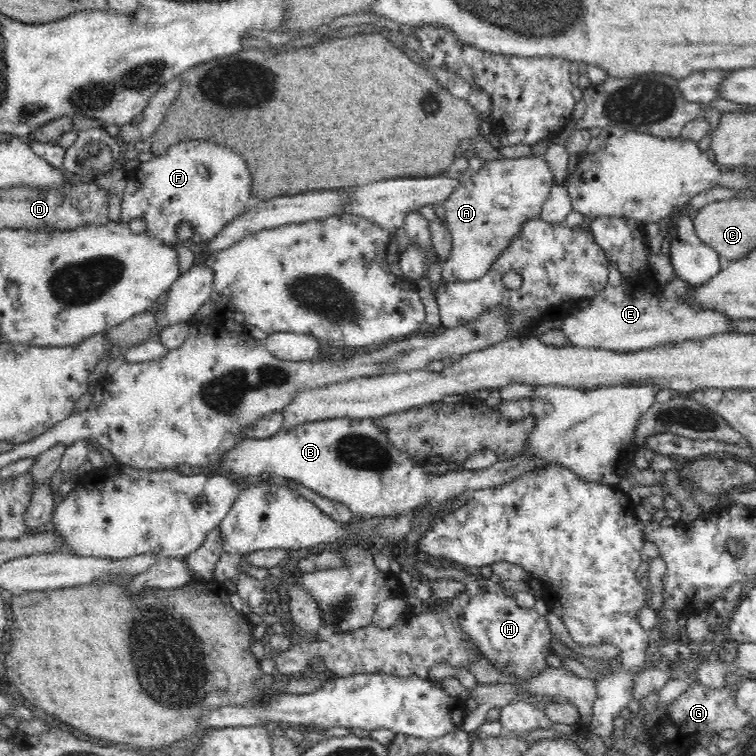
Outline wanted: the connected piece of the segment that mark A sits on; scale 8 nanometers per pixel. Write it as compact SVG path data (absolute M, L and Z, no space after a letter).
M542 156L482 161L477 173L462 181L442 203L444 222L453 238L452 252L441 266L442 286L482 278L522 230L522 224L539 218L541 206L555 185L553 172Z

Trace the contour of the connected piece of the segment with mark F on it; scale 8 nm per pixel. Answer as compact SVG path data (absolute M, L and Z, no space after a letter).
M204 139L184 140L173 144L162 156L141 163L132 172L125 171L125 176L127 188L121 202L121 221L128 223L133 218L141 218L146 224L147 232L166 245L182 242L176 237L176 227L182 221L189 222L193 227L191 241L194 244L213 239L223 226L246 210L246 203L252 192L252 178L244 160L236 152L230 152L228 148L216 146Z

